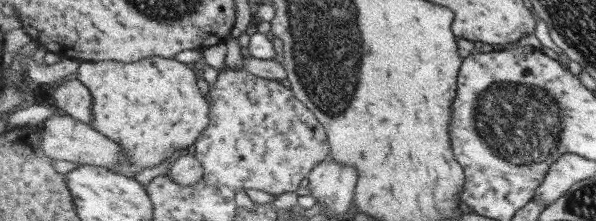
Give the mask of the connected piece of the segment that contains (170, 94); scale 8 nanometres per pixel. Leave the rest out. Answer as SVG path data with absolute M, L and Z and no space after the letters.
M149 57L135 63L81 61L77 78L91 90L93 96L91 125L121 144L127 154L127 162L138 170L160 166L164 160L174 156L174 152L194 146L202 132L209 127L211 105L198 86L196 72L184 61L164 57Z

